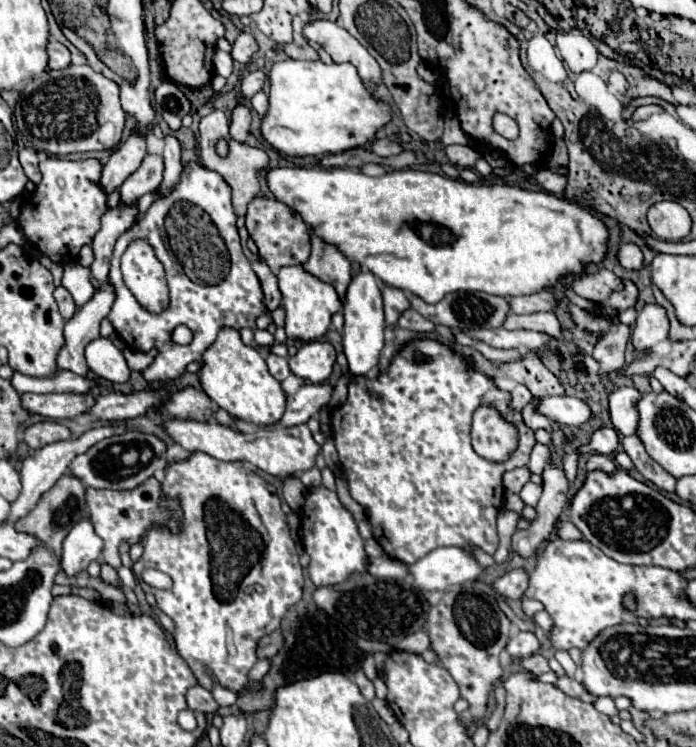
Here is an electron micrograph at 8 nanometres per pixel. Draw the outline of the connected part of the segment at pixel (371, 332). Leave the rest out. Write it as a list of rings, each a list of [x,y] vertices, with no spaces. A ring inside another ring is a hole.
[[[360,270],[356,276],[352,276],[346,300],[344,300],[344,354],[348,358],[348,368],[352,374],[368,374],[376,368],[380,350],[384,346],[384,308],[382,308],[382,294],[378,288],[378,280],[372,272]]]

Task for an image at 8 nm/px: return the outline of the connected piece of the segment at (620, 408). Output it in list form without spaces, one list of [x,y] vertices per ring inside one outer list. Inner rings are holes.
[[[632,386],[618,388],[610,394],[610,418],[618,432],[634,432],[634,422],[638,422],[636,402],[640,396]]]

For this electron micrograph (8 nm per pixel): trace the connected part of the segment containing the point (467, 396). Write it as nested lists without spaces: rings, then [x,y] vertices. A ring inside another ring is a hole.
[[[414,338],[406,342],[384,372],[374,376],[352,376],[348,400],[330,412],[330,426],[350,494],[364,506],[374,538],[388,556],[404,564],[414,564],[438,546],[468,548],[468,544],[476,544],[488,554],[494,554],[498,548],[496,514],[504,504],[502,476],[508,470],[526,466],[530,450],[536,444],[534,432],[524,424],[520,410],[514,410],[510,402],[510,392],[500,390],[490,376],[470,366],[454,348],[434,338]],[[482,402],[494,402],[504,418],[518,424],[520,442],[506,464],[486,462],[476,456],[470,444],[472,414]]]

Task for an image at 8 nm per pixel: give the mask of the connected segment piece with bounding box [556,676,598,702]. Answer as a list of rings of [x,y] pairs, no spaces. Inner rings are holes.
[[[568,676],[558,678],[556,686],[558,686],[564,694],[570,694],[570,696],[574,696],[574,698],[582,698],[584,702],[596,702],[596,700],[598,700],[594,694],[590,694],[590,692],[584,688],[582,682],[578,682],[578,680],[574,680],[574,678],[568,678]]]

